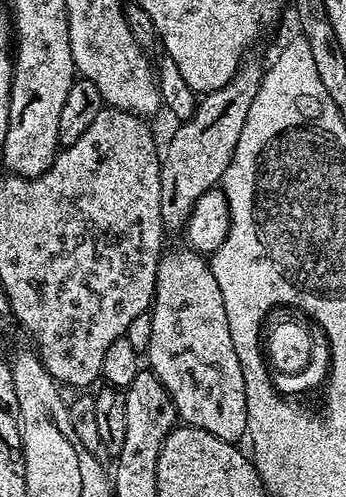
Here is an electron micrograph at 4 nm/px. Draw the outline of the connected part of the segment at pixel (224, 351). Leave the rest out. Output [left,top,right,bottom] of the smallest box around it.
[147,249,247,443]

